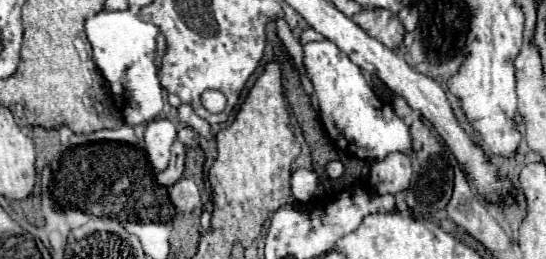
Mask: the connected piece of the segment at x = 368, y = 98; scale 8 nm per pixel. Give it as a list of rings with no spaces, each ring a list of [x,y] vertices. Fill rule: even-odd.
[[[324,39],[318,43],[306,43],[304,65],[320,101],[320,117],[336,147],[372,163],[386,159],[390,153],[412,153],[410,127],[406,121],[398,117],[390,105],[376,97],[372,87],[366,83],[362,69],[354,65],[350,57],[342,53],[332,41]]]

